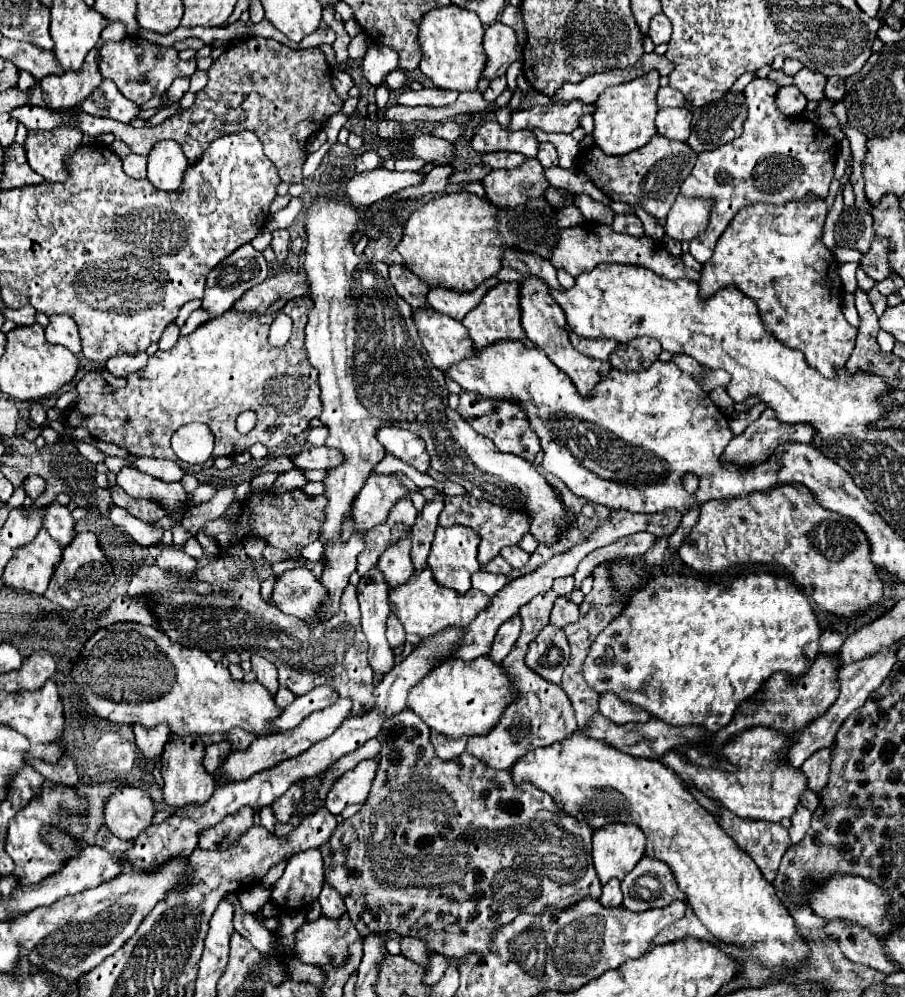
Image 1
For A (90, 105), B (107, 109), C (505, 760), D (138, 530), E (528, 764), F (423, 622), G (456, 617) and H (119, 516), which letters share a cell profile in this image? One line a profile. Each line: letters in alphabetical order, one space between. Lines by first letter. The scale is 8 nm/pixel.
A B
C
D H
E
F G

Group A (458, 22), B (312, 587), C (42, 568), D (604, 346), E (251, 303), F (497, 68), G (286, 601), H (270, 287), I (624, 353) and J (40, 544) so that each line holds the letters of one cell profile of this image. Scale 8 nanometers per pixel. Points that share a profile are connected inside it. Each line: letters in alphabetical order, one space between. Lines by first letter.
A
B G
C J
D
E H
F
I

